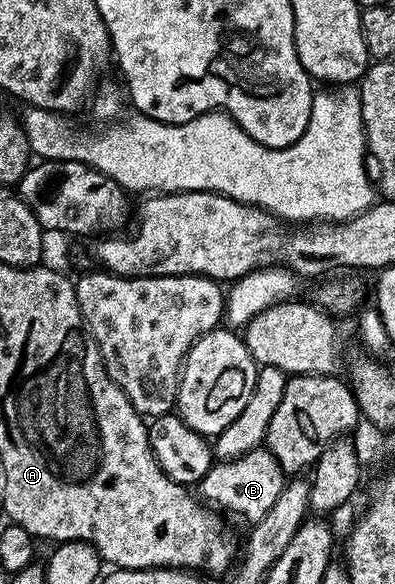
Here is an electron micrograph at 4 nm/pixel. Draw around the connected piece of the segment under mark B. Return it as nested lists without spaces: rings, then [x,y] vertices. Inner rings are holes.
[[[254,448],[240,459],[223,463],[221,467],[222,472],[212,470],[196,485],[197,495],[207,505],[218,510],[227,508],[232,515],[239,516],[242,520],[250,520],[249,522],[264,518],[264,514],[268,514],[268,510],[276,506],[276,498],[280,498],[284,487],[284,473],[269,448]]]

